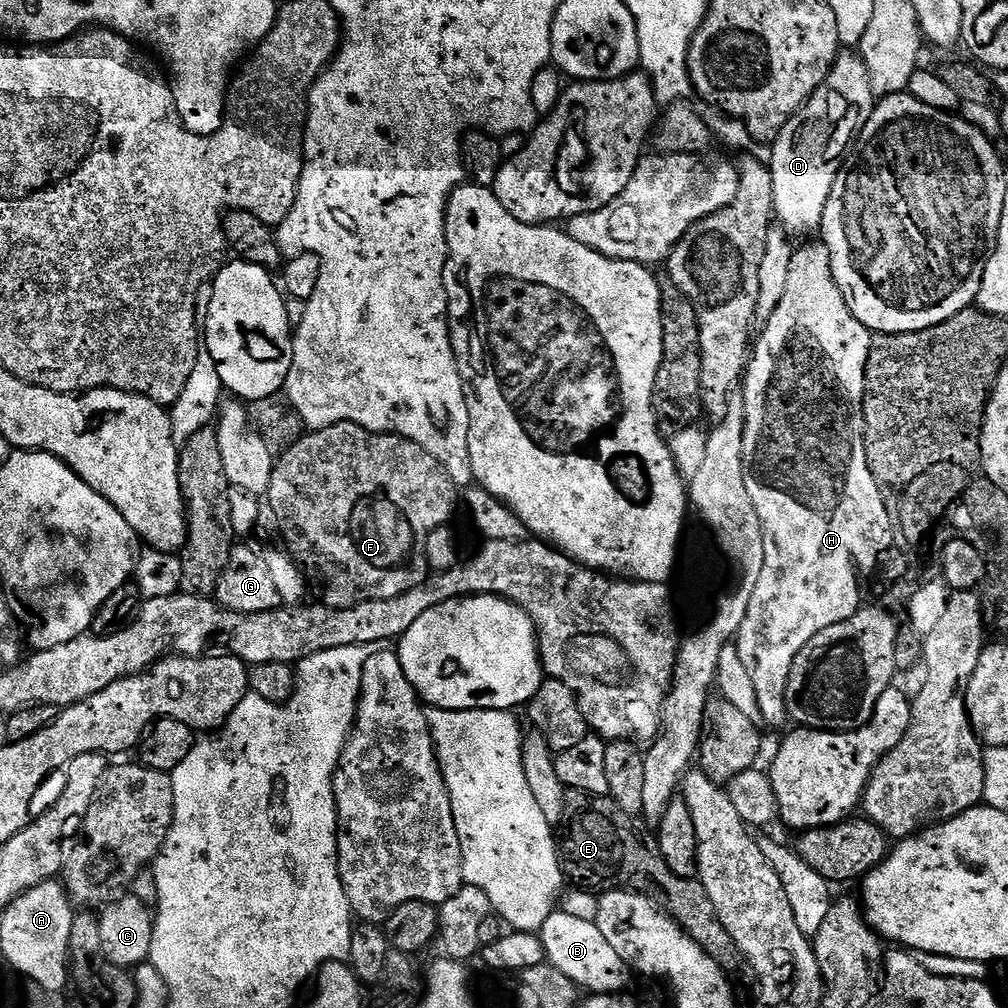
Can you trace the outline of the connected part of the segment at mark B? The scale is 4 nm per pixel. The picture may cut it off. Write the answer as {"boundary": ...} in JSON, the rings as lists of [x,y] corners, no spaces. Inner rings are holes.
{"boundary":[[[557,910],[543,924],[539,937],[543,943],[545,959],[565,979],[574,981],[577,987],[584,990],[588,988],[587,991],[596,994],[627,989],[625,987],[630,982],[632,970],[624,959],[614,953],[614,948],[598,930],[595,921],[583,921],[582,918],[571,917]]]}

